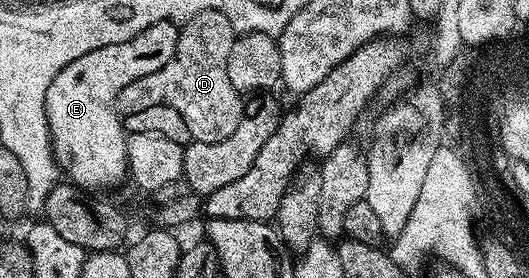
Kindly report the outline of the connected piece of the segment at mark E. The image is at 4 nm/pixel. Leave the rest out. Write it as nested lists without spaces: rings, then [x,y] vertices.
[[[162,20],[113,46],[101,46],[81,54],[45,90],[45,118],[49,124],[55,162],[70,183],[84,190],[111,188],[128,179],[127,137],[117,106],[117,94],[137,78],[153,74],[173,58],[180,25]]]

